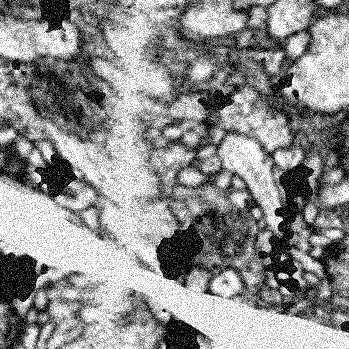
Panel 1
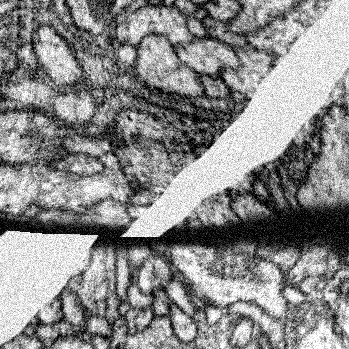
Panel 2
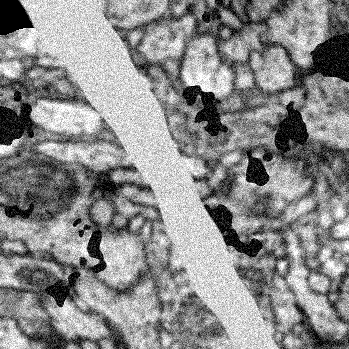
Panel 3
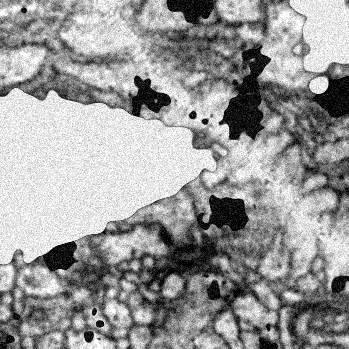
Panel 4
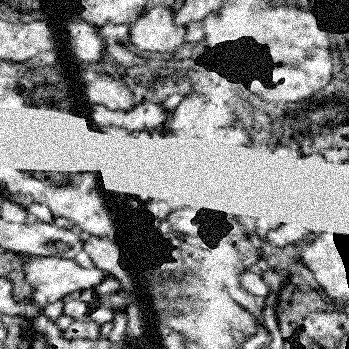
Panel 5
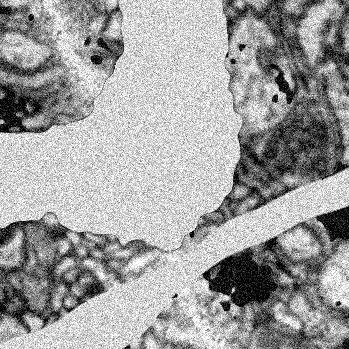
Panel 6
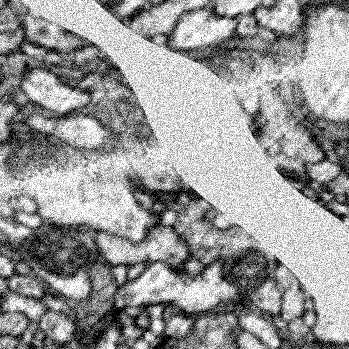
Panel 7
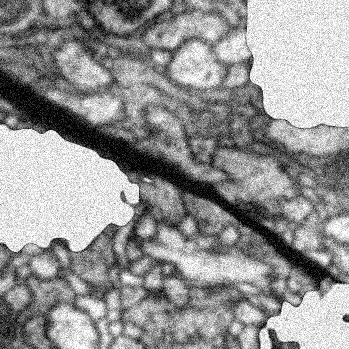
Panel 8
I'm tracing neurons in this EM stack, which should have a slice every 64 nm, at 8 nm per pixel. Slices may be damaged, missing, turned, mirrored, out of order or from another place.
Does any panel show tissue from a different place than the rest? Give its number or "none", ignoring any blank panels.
none

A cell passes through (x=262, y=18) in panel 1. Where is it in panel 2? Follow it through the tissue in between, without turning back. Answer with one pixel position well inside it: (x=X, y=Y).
(x=215, y=88)

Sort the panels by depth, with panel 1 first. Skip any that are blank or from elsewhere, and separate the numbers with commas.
1, 5, 3, 4, 7, 8, 2, 6

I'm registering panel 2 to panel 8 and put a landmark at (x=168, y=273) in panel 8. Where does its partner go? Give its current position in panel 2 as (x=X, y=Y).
(x=175, y=294)

